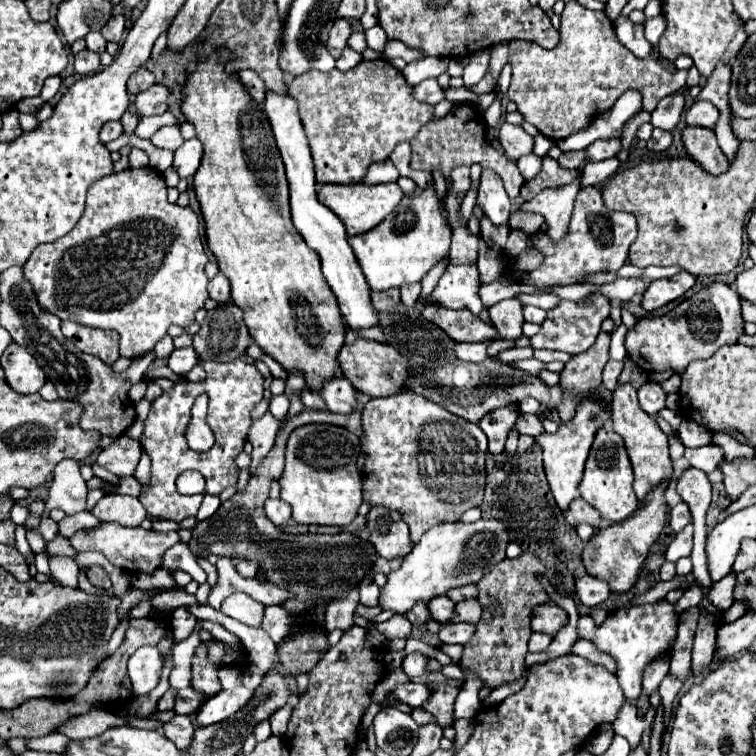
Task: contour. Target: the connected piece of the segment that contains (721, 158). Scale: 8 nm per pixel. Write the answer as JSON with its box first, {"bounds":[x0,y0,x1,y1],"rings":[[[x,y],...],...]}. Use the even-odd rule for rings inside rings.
{"bounds":[682,126,726,174],"rings":[[[686,126],[682,130],[682,142],[686,152],[696,158],[710,174],[722,174],[726,170],[726,156],[722,154],[714,130],[700,128],[700,126]]]}

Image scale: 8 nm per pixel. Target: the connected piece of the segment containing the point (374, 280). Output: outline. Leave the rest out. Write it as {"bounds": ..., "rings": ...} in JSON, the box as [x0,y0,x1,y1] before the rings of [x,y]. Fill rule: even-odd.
{"bounds":[348,186,452,292],"rings":[[[432,186],[428,190],[416,190],[412,196],[404,196],[404,200],[394,208],[392,216],[388,216],[384,224],[378,224],[364,236],[348,236],[348,244],[360,262],[368,286],[382,292],[400,288],[406,282],[420,282],[428,270],[448,254],[450,236],[452,230],[440,216],[438,196]]]}

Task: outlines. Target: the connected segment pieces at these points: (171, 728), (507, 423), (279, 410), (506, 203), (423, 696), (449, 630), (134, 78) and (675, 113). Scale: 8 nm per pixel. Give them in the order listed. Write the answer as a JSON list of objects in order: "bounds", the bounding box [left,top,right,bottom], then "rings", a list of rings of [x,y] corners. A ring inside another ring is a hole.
[{"bounds":[162,716,194,752],"rings":[[[174,716],[162,728],[164,728],[164,736],[170,738],[178,746],[178,750],[182,752],[190,750],[192,736],[194,736],[194,726],[192,726],[190,716]]]},{"bounds":[478,404,518,454],"rings":[[[506,404],[504,408],[488,412],[488,416],[484,416],[478,422],[478,426],[488,436],[488,450],[492,454],[498,454],[504,448],[508,430],[514,426],[516,418],[518,418],[518,406],[516,404]]]},{"bounds":[270,394,290,418],"rings":[[[284,394],[272,396],[272,400],[270,400],[270,412],[272,412],[274,418],[282,418],[288,412],[288,406],[290,406],[290,402]]]},{"bounds":[476,170,512,226],"rings":[[[482,170],[480,188],[478,188],[478,200],[476,204],[482,208],[484,216],[494,224],[502,226],[508,224],[508,218],[512,214],[512,202],[502,186],[502,180],[492,170]]]},{"bounds":[392,684,432,708],"rings":[[[402,684],[398,686],[396,690],[392,690],[392,694],[402,700],[404,704],[412,706],[412,708],[418,708],[424,704],[424,700],[428,700],[428,696],[432,696],[432,688],[428,684]]]},{"bounds":[440,624,476,644],"rings":[[[448,624],[440,630],[440,640],[444,644],[466,644],[476,632],[474,624]]]},{"bounds":[128,68,154,94],"rings":[[[138,68],[128,80],[128,92],[138,94],[138,92],[144,92],[146,88],[150,88],[152,84],[154,84],[154,74],[148,68]]]},{"bounds":[652,92,684,130],"rings":[[[680,92],[662,98],[656,110],[652,112],[652,126],[662,130],[672,130],[680,120],[682,108],[684,108],[684,96]]]}]

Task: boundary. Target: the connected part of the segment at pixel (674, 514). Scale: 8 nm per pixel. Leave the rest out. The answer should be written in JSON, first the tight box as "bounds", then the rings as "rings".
{"bounds":[670,502,692,532],"rings":[[[680,502],[680,504],[676,504],[672,510],[670,510],[670,528],[674,530],[674,532],[680,532],[686,524],[690,524],[692,522],[692,516],[690,516],[690,508],[688,508],[688,504],[684,504],[684,502]]]}

